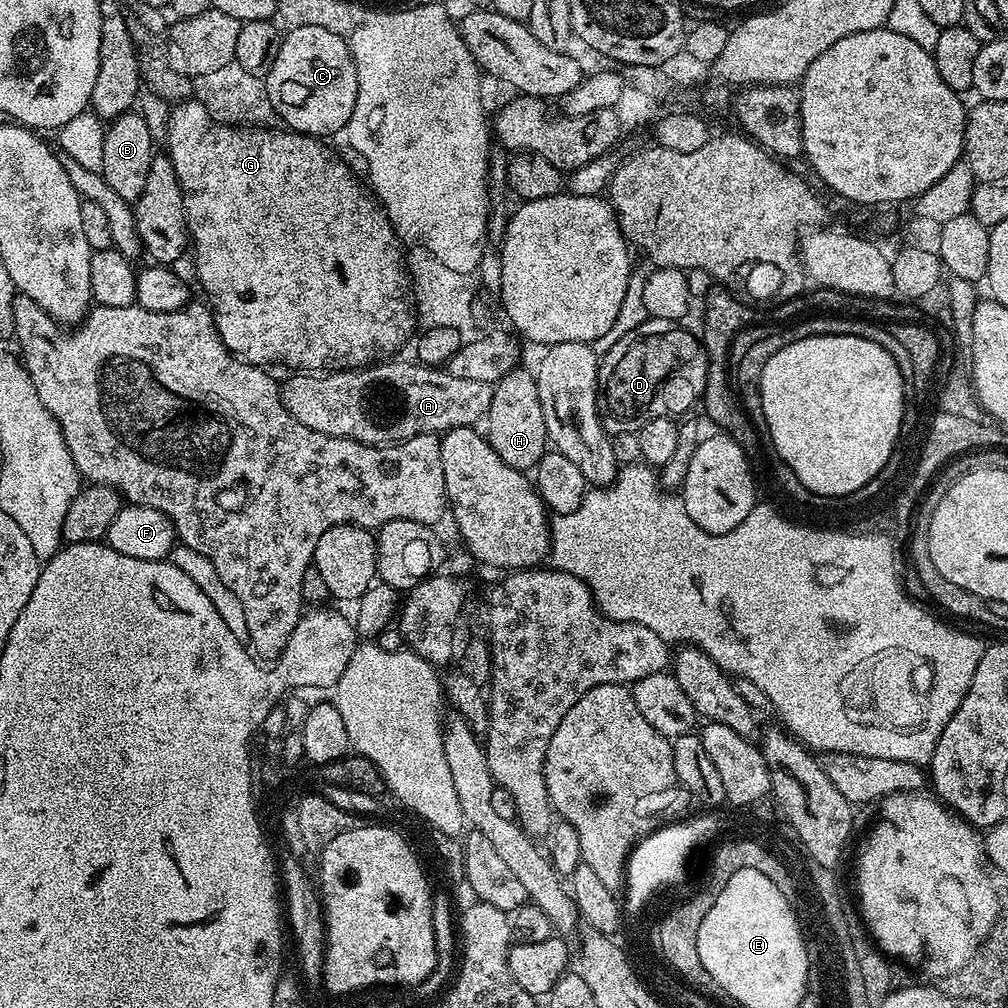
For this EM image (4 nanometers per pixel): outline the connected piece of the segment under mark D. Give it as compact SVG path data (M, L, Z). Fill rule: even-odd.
M650 318L638 326L638 330L630 330L619 342L610 346L607 354L599 357L598 378L596 383L596 399L600 405L600 421L604 429L612 436L623 432L639 432L650 418L683 417L692 407L697 407L703 397L708 373L708 355L704 352L701 337L684 329L683 323L674 320L658 320Z

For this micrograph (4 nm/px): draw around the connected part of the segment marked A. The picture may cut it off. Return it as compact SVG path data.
M390 360L361 369L343 369L325 374L293 373L289 375L292 377L288 381L281 383L280 401L292 417L312 430L318 430L327 436L346 437L362 444L377 446L408 440L420 433L439 435L450 429L473 427L486 416L491 404L493 385L457 378L444 368L431 368L413 361L398 361Z

